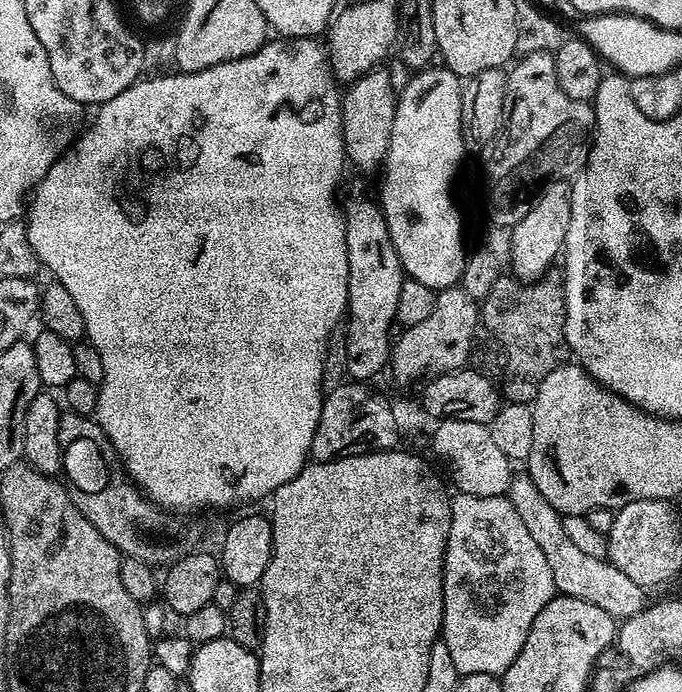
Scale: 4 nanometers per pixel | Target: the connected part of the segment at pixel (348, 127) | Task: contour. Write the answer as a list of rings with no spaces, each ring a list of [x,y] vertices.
[[[387,67],[372,68],[362,78],[351,81],[342,96],[342,134],[347,159],[356,168],[372,172],[381,167],[390,150],[390,134],[394,130],[398,94],[390,86]]]

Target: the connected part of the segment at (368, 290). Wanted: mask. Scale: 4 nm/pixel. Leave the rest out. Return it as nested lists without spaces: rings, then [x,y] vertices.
[[[352,196],[343,201],[346,254],[348,255],[348,372],[353,381],[372,382],[390,364],[394,343],[394,325],[398,310],[398,294],[406,279],[398,250],[390,238],[384,210],[375,199]]]

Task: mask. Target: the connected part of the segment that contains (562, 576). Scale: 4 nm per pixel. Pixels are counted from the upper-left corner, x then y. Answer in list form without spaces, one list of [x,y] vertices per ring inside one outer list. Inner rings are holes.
[[[526,474],[513,475],[506,493],[514,510],[518,510],[518,518],[522,518],[526,528],[534,537],[534,542],[542,549],[546,562],[550,562],[550,570],[554,574],[554,586],[561,596],[582,598],[599,609],[606,610],[615,620],[623,620],[633,616],[644,608],[646,588],[634,582],[629,575],[615,568],[604,556],[591,556],[578,550],[564,529],[564,516],[557,512],[546,498],[542,498],[542,490],[534,486],[534,482]]]

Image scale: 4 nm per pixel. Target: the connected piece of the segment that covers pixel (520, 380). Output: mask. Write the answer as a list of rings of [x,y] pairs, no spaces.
[[[504,274],[483,298],[488,302],[488,325],[507,344],[511,357],[506,391],[507,403],[510,404],[531,405],[538,394],[538,386],[542,386],[542,378],[546,378],[550,370],[565,363],[570,356],[564,322],[564,286],[559,279],[548,279],[536,278],[531,282],[521,282]]]

